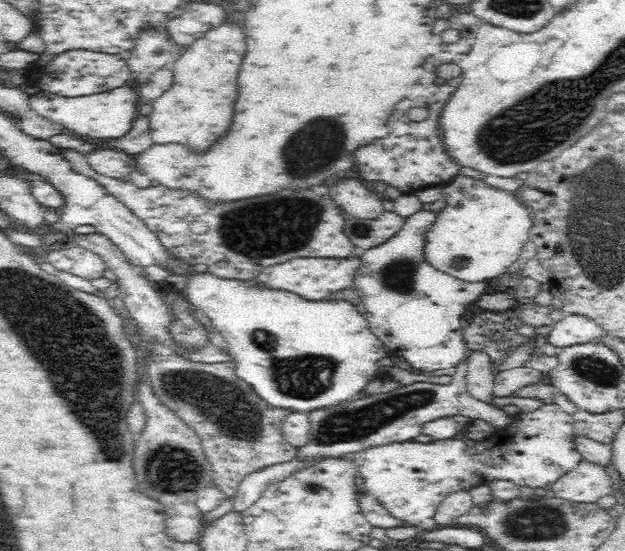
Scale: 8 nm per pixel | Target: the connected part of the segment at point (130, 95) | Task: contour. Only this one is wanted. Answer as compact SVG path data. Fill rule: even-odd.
M122 85L103 92L66 96L58 92L40 89L27 97L27 105L38 115L51 119L74 132L90 137L114 137L124 133L135 117L136 92L132 86Z

